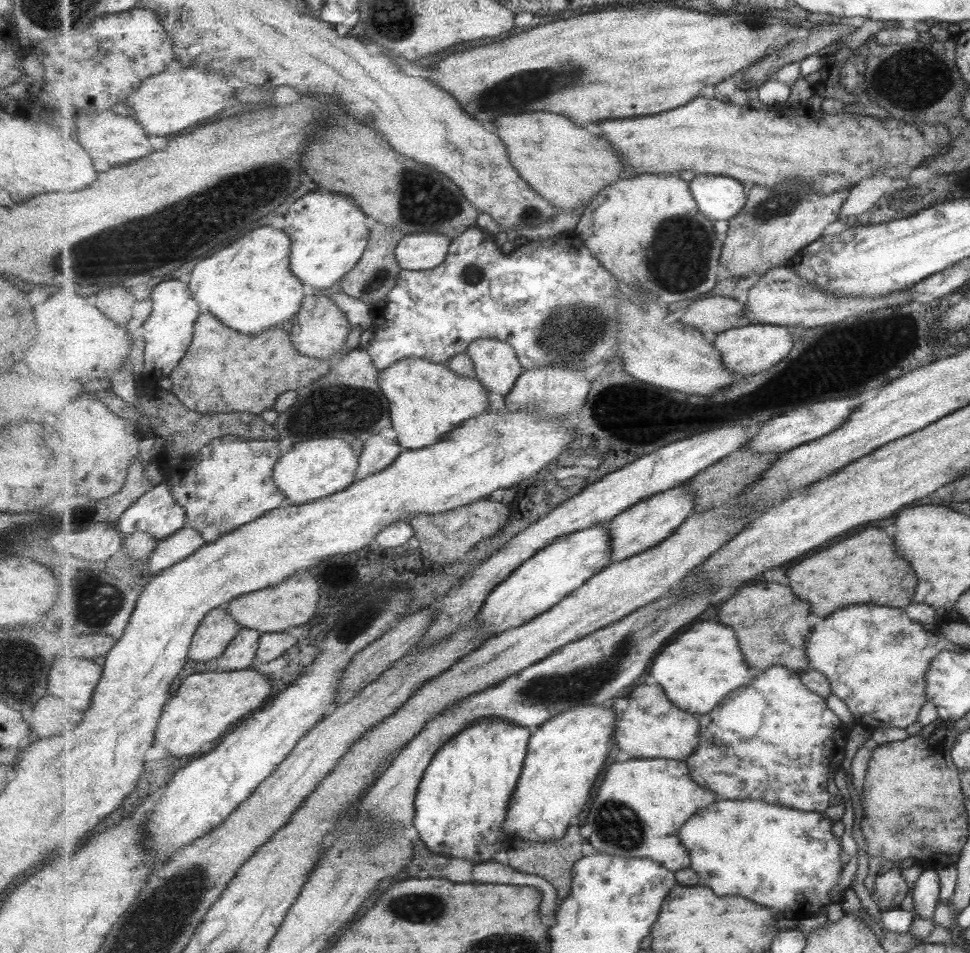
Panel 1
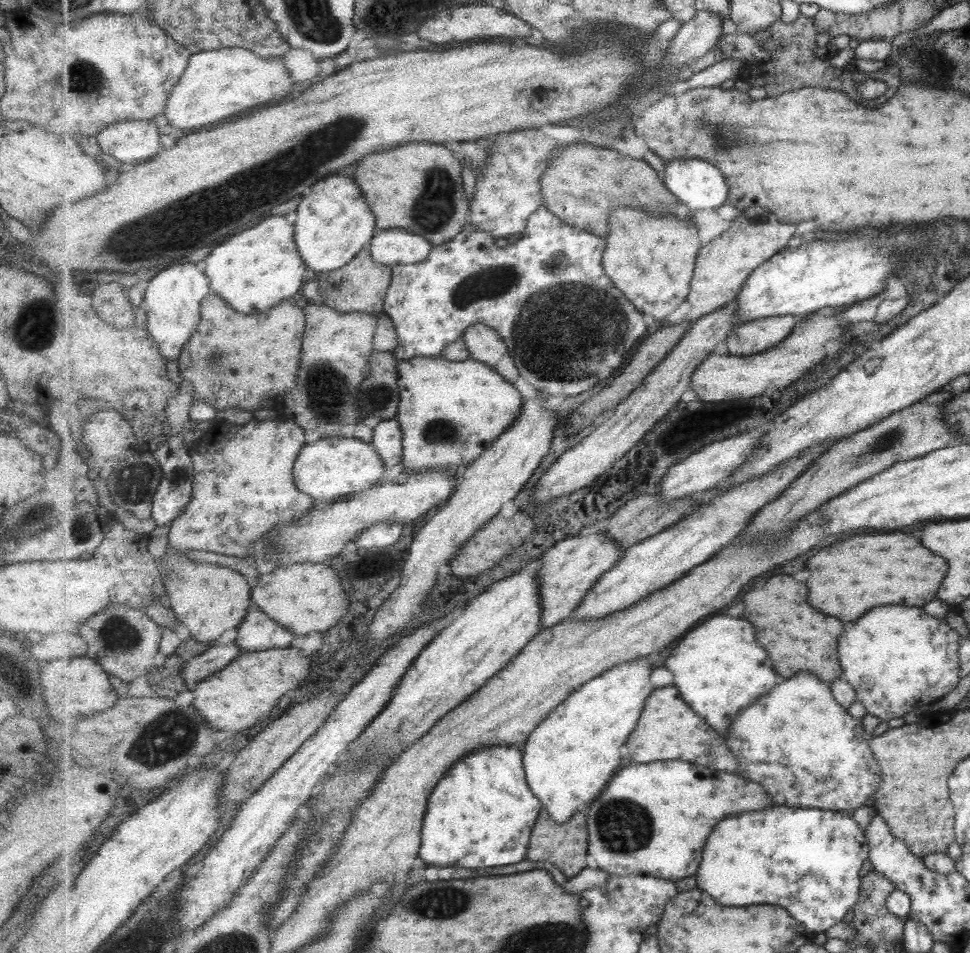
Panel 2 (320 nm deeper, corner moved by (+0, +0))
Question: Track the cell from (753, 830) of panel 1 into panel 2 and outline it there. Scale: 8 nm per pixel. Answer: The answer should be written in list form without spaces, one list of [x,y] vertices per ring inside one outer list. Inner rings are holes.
[[[787,805],[768,806],[765,810],[757,812],[745,812],[735,818],[727,818],[715,828],[713,836],[709,838],[705,846],[705,860],[701,864],[701,874],[699,878],[699,888],[713,894],[719,904],[725,906],[751,906],[751,904],[779,904],[786,908],[793,918],[800,920],[806,927],[810,935],[819,932],[826,933],[836,924],[844,921],[849,910],[854,909],[862,898],[862,877],[861,868],[868,858],[869,847],[866,845],[865,833],[859,828],[859,824],[851,818],[851,813],[835,810],[821,810],[813,807],[789,807]]]

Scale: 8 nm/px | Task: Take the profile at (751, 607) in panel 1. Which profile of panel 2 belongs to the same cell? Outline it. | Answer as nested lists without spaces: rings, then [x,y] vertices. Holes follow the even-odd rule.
[[[787,574],[775,576],[763,588],[749,592],[745,606],[745,618],[757,626],[757,640],[769,650],[779,674],[791,678],[801,670],[809,670],[825,682],[835,682],[843,674],[839,664],[839,638],[845,632],[845,624],[809,606],[809,588],[803,582]]]

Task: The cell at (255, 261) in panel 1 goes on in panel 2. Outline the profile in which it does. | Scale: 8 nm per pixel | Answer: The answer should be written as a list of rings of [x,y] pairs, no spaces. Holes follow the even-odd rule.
[[[271,216],[259,226],[217,246],[205,260],[205,274],[211,278],[213,290],[235,310],[249,315],[260,314],[283,301],[296,298],[307,280],[308,264],[295,242],[295,232],[295,224],[291,224],[285,216]]]

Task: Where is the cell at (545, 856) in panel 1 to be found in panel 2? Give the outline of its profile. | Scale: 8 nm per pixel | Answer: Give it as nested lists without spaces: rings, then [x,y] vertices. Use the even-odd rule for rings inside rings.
[[[543,807],[532,834],[532,842],[528,850],[529,856],[535,856],[541,860],[547,859],[560,867],[569,878],[577,876],[584,868],[587,868],[587,856],[590,854],[590,832],[587,816],[577,811],[571,818],[571,822],[558,823],[547,808]]]

